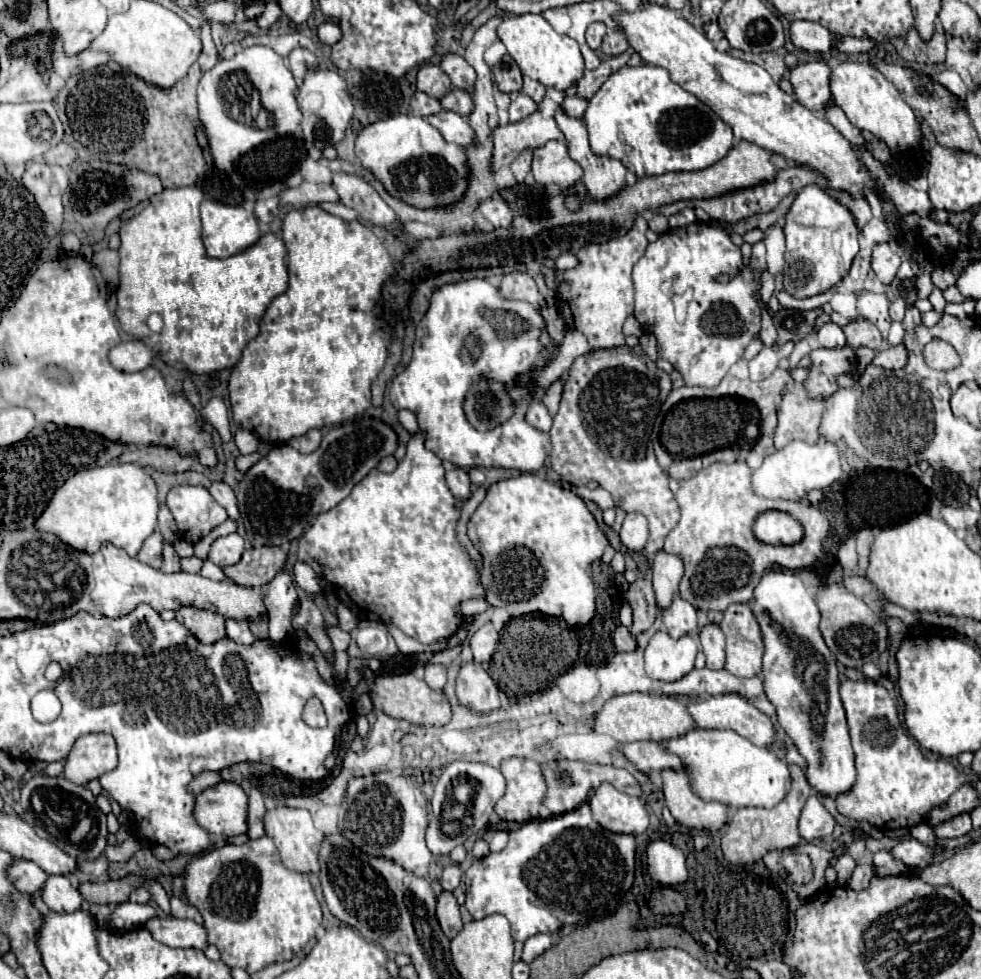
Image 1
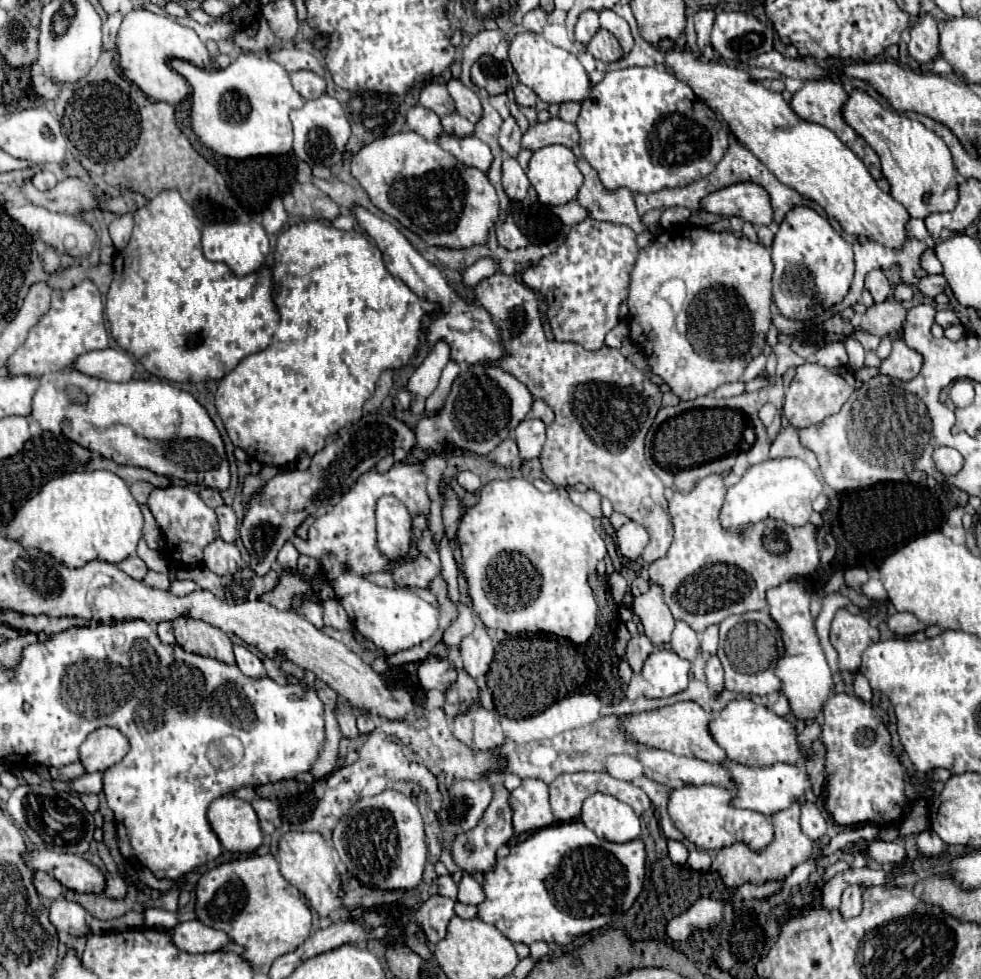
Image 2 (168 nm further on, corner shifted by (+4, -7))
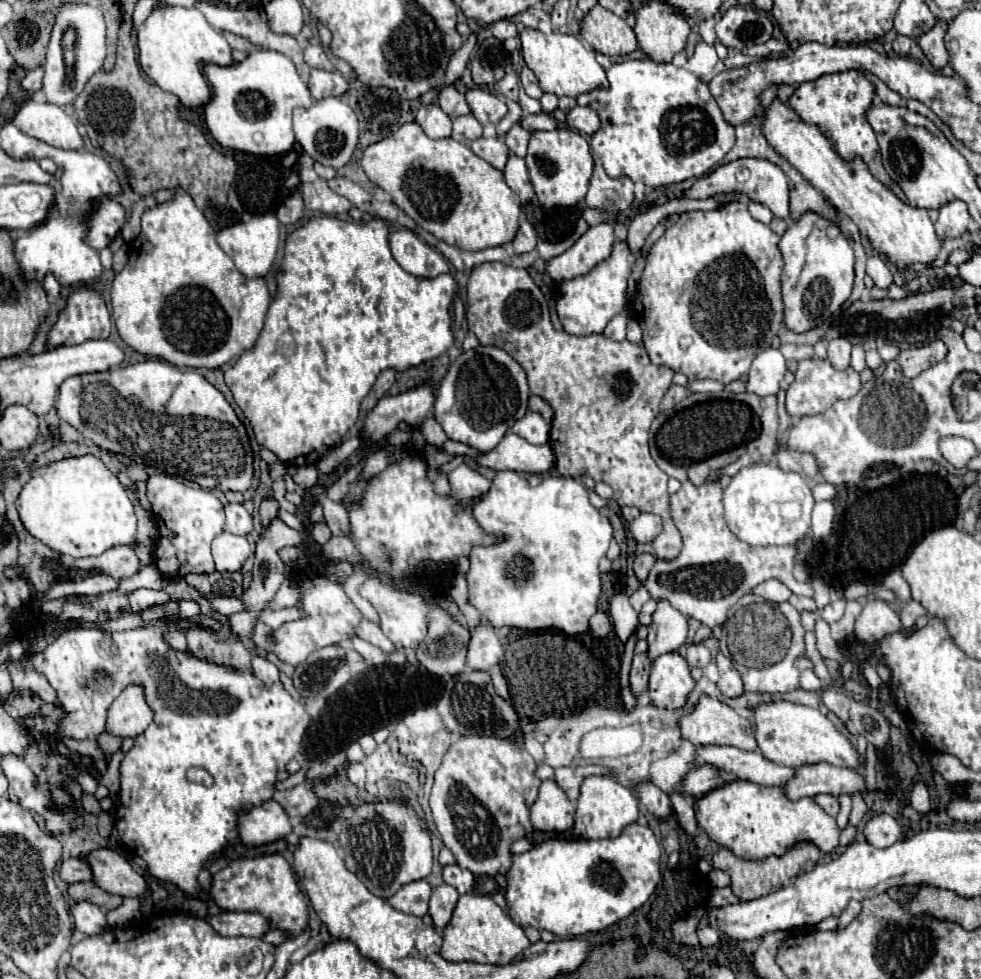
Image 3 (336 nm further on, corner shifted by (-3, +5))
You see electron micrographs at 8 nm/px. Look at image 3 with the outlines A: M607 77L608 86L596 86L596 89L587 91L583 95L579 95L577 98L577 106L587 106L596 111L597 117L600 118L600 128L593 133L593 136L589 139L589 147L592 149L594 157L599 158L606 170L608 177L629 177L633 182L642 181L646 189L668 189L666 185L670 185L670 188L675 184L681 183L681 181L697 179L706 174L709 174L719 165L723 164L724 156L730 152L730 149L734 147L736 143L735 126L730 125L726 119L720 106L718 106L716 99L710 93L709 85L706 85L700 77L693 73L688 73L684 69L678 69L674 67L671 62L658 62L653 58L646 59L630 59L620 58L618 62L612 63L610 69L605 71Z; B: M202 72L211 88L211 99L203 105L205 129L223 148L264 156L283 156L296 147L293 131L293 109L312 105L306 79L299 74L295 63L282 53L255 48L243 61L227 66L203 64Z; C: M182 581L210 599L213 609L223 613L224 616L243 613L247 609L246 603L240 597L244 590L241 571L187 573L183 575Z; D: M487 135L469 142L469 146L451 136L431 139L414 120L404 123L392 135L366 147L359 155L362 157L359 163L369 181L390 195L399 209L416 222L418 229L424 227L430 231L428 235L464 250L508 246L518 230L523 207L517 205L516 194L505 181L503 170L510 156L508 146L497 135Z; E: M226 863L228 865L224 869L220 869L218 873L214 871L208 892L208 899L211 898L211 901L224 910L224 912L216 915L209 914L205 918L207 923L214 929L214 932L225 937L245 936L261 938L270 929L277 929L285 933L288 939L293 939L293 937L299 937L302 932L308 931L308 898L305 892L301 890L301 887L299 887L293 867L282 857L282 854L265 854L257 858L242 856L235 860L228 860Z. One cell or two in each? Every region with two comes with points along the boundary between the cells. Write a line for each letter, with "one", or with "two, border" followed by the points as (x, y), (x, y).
A: one
B: one
C: two, border (239, 597), (219, 596), (210, 599)
D: two, border (469, 146), (478, 156), (502, 171)
E: two, border (224, 911), (257, 912), (271, 928)

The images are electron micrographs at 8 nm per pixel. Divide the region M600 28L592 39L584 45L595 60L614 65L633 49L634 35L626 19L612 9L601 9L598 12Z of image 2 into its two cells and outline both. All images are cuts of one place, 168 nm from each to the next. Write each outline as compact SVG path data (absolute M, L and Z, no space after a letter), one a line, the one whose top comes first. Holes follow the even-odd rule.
M601 9L598 15L600 28L610 31L618 39L621 48L623 48L624 55L628 55L634 47L634 35L627 20L613 12L612 9Z
M599 28L592 39L584 45L584 50L589 52L596 61L601 60L610 66L624 57L624 51L618 39L604 28Z

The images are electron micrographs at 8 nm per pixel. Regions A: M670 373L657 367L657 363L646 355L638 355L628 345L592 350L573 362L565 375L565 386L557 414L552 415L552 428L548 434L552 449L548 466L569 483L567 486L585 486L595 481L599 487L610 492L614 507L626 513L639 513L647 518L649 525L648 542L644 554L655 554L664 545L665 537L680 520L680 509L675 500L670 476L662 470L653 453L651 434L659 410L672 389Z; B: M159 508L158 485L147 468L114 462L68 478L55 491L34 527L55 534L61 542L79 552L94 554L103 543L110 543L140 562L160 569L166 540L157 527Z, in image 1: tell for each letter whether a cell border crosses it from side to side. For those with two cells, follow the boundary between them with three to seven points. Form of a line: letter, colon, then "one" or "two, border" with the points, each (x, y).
A: one
B: two, border (157, 528), (144, 540), (136, 556)

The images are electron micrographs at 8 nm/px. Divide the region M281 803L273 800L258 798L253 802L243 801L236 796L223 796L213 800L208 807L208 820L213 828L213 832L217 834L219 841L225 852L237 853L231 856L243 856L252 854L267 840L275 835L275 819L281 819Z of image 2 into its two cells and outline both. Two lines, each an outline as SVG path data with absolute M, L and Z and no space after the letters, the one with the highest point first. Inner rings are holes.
M234 795L219 797L209 804L207 815L224 851L237 853L231 856L252 854L267 841L251 802Z
M258 798L251 802L251 806L255 813L257 813L262 832L266 835L267 840L271 839L271 836L277 833L275 832L273 821L281 819L281 803L265 798Z

